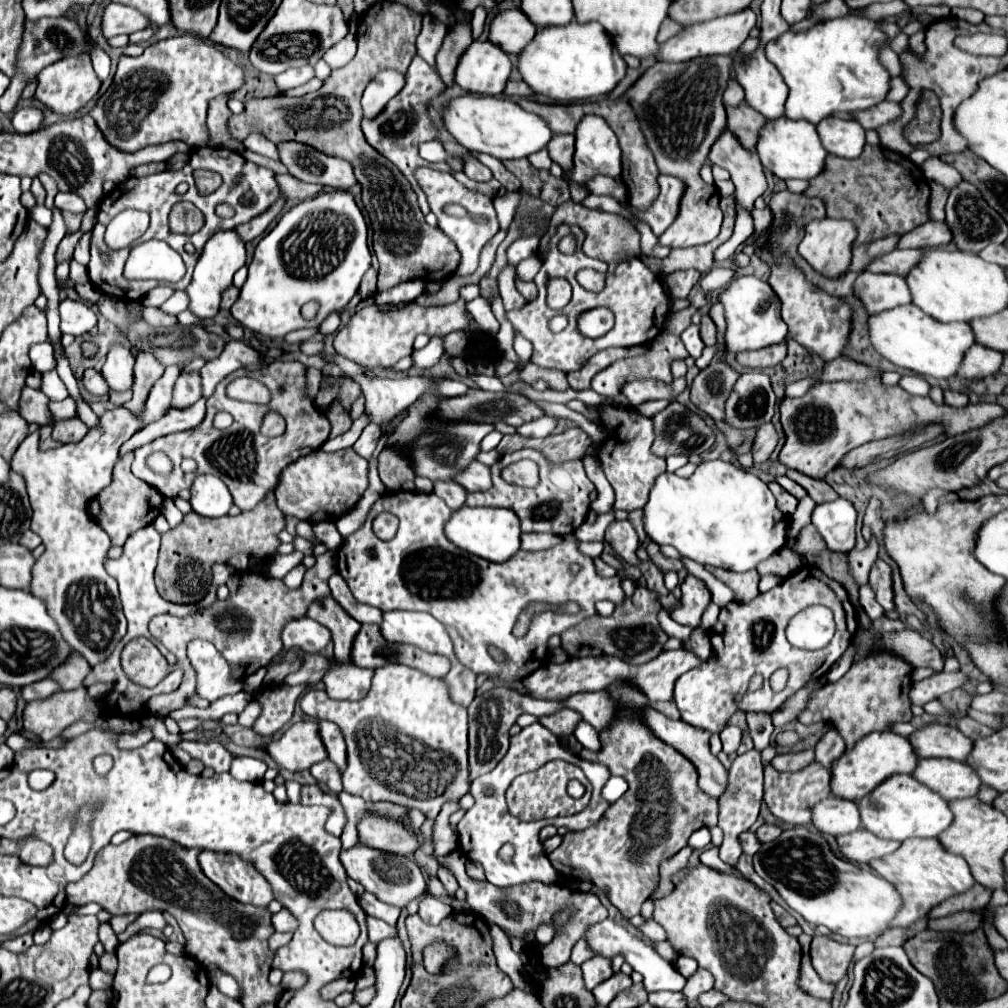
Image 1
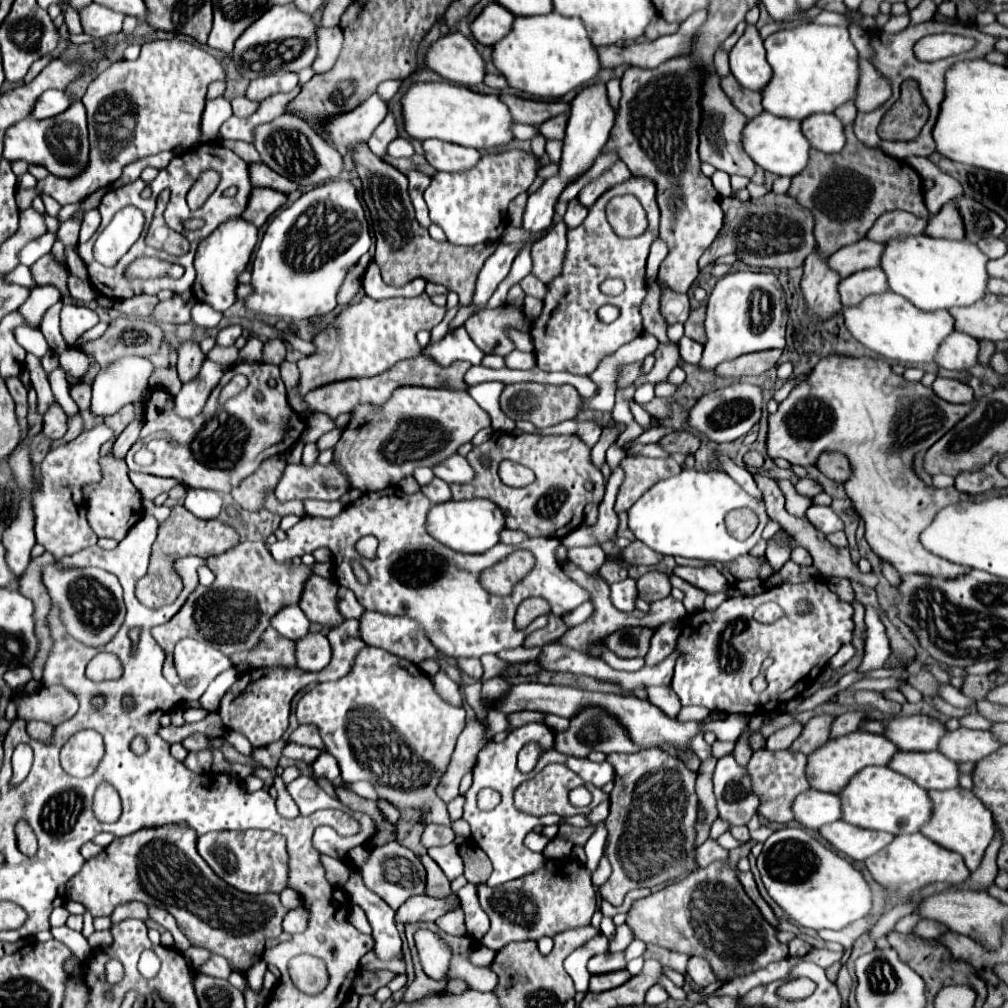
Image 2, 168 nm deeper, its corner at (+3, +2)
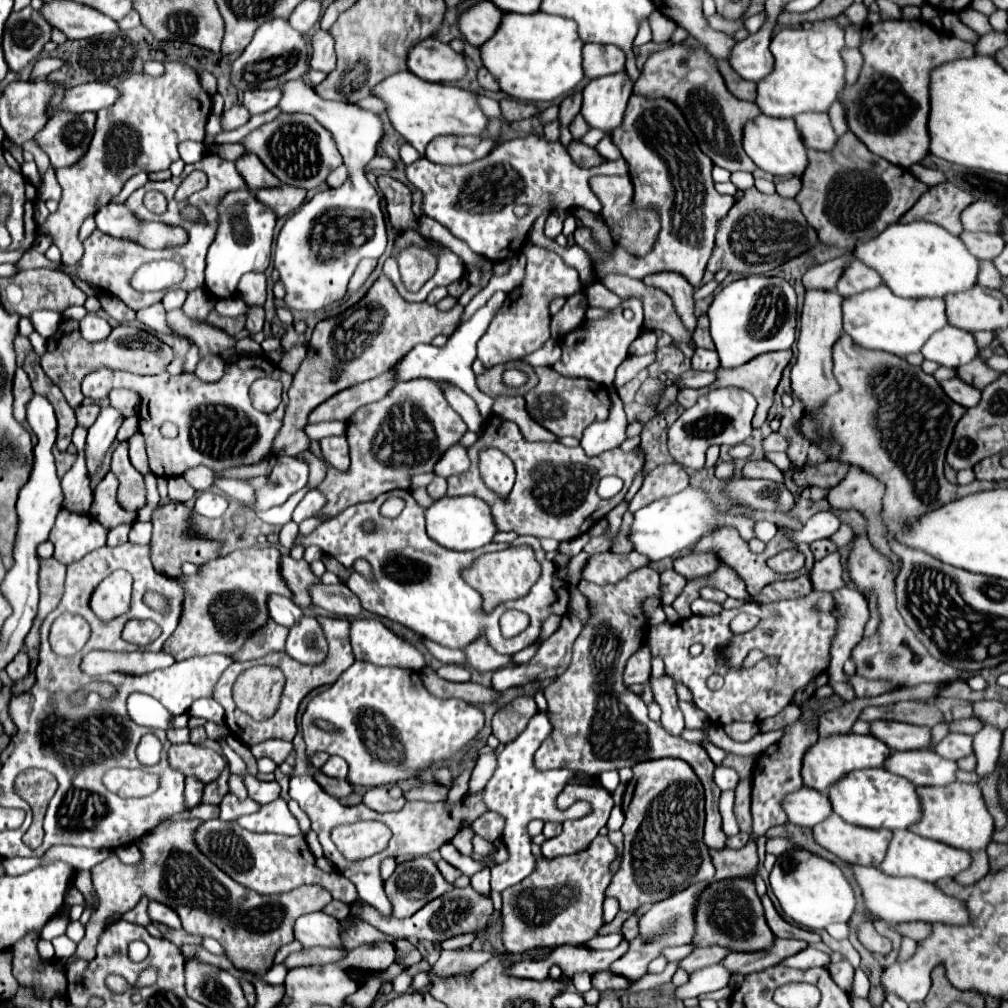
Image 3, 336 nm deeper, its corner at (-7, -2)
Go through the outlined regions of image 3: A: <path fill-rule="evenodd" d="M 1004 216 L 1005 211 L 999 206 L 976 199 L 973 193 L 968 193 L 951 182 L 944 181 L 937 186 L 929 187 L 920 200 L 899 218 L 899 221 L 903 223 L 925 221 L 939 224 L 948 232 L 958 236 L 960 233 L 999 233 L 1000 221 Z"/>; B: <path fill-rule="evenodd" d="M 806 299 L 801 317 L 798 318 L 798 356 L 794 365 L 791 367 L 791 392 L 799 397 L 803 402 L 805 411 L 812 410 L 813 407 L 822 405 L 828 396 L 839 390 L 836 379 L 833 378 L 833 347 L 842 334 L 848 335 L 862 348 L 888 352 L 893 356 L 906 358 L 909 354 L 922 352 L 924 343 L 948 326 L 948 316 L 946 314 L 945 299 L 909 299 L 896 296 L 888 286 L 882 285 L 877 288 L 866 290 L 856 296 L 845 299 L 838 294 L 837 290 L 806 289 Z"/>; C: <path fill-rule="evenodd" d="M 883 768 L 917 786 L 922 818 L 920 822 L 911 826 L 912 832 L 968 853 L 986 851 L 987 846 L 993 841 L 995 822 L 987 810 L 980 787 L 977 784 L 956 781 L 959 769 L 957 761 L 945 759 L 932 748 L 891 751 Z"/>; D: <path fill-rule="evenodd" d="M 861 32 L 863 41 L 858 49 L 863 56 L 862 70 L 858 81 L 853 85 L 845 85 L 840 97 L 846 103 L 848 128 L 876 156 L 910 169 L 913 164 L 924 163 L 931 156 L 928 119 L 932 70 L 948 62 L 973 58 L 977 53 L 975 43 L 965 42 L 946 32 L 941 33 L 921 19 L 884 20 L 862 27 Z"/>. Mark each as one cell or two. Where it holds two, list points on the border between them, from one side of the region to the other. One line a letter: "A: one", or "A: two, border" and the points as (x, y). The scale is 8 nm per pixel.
A: two, border (977, 199), (972, 201), (959, 214), (958, 219), (963, 232)
B: two, border (844, 298), (841, 303), (841, 312), (842, 328), (845, 333)
C: two, border (957, 781), (953, 781), (948, 785), (924, 785), (917, 787)
D: one

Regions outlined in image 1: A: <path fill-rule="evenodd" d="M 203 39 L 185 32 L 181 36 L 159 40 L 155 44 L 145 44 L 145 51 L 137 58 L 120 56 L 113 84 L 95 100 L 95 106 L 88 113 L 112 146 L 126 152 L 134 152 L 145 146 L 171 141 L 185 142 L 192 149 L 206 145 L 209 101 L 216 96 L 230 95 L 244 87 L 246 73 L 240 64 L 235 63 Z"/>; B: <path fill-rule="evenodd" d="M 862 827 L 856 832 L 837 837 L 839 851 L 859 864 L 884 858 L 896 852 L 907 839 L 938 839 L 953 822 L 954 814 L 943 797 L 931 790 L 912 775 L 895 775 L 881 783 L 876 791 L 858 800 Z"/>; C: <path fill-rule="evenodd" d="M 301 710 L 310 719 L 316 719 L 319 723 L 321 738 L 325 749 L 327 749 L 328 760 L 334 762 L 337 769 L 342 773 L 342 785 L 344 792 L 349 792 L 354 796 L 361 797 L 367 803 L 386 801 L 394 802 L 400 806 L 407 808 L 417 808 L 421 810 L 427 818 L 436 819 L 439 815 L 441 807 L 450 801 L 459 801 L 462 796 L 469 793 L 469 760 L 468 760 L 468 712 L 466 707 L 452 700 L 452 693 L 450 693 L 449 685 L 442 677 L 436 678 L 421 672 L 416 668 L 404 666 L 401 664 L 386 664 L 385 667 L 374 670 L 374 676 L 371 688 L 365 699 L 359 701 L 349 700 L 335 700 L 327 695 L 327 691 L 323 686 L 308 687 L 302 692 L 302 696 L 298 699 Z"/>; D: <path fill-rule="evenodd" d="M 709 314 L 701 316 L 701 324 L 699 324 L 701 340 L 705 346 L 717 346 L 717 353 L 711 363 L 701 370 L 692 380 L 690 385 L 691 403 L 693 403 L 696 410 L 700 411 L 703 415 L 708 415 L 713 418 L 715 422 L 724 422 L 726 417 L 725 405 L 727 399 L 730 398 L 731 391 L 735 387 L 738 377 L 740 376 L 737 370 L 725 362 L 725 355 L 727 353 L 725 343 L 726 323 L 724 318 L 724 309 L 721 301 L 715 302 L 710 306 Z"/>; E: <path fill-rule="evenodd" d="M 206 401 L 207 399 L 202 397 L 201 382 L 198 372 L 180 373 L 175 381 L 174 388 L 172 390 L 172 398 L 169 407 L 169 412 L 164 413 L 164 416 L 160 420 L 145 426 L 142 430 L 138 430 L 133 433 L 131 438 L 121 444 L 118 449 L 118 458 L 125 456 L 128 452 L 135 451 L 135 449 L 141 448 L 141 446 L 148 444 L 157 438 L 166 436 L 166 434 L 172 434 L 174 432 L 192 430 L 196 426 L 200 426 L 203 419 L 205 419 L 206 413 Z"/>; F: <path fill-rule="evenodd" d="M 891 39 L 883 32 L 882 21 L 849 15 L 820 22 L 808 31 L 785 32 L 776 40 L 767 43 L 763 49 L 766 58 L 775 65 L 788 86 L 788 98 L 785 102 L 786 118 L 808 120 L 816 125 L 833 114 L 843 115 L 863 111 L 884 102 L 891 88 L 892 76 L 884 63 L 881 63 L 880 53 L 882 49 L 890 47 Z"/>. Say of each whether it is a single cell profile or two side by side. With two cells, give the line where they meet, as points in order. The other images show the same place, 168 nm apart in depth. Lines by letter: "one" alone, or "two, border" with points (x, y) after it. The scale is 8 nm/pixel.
A: one
B: two, border (861, 827), (865, 827), (880, 837), (896, 840), (900, 843)
C: two, border (318, 720), (328, 719), (332, 721), (342, 733), (346, 746), (346, 768), (341, 772)
D: two, border (708, 314), (715, 326), (716, 344)
E: two, border (202, 397), (199, 397), (188, 407), (169, 408)
F: one

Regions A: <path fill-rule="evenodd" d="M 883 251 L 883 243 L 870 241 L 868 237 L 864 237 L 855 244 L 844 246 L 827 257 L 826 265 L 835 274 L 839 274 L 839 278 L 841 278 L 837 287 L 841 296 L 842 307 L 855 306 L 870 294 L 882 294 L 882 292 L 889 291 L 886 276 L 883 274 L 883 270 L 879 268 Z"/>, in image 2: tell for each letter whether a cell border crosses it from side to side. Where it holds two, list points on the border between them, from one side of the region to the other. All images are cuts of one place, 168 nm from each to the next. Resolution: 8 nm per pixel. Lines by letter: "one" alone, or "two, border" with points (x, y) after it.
A: two, border (878, 267), (866, 267), (854, 271), (841, 279)

